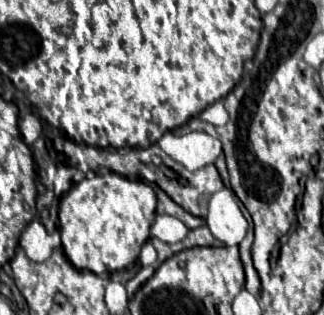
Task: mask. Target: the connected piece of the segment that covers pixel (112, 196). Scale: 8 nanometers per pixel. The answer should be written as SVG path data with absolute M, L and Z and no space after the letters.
M117 173L87 175L81 183L73 185L61 197L61 203L59 203L61 241L63 241L63 251L67 259L77 269L89 269L97 275L131 267L137 261L143 243L149 239L149 227L155 219L155 205L157 205L157 195L143 181L129 181L127 177L117 175Z

